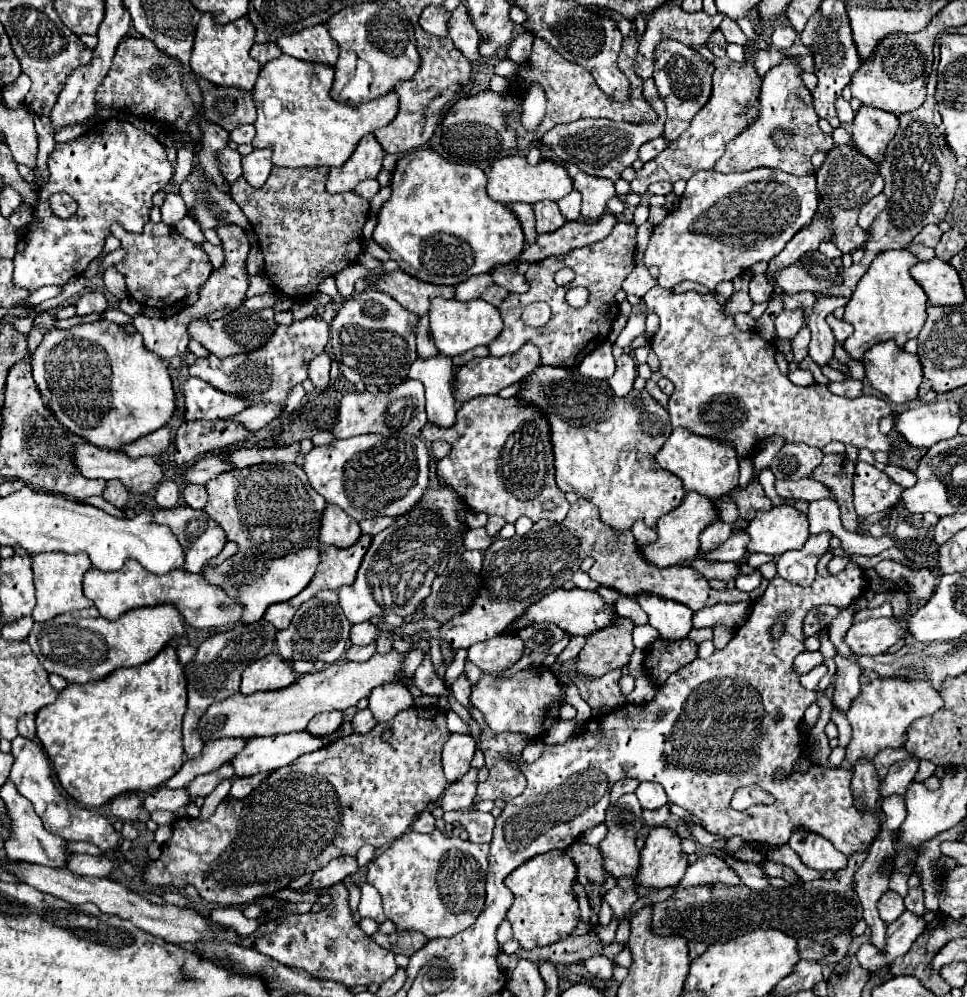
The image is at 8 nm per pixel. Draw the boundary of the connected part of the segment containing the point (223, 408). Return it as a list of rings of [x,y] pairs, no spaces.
[[[189,378],[181,390],[185,394],[187,420],[231,418],[249,406],[245,400],[239,400],[239,396],[227,396],[227,392],[219,392],[199,378]]]

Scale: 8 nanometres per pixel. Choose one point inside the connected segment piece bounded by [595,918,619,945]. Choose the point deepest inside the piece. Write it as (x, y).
(606, 933)

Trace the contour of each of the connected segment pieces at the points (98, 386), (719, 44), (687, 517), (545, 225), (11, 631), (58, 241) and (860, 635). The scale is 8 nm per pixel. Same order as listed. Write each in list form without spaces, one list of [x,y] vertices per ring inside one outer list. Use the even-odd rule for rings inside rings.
[[[109,320],[93,324],[79,324],[71,330],[51,330],[45,334],[41,346],[33,354],[33,378],[43,394],[43,400],[71,432],[103,450],[119,450],[121,444],[135,440],[163,428],[175,414],[175,392],[165,362],[143,346],[139,334],[125,334],[123,328]]]
[[[715,30],[715,32],[709,36],[709,40],[707,40],[707,48],[709,48],[717,58],[723,58],[723,56],[725,56],[725,46],[727,46],[727,42],[725,42],[721,30]]]
[[[687,492],[683,502],[657,522],[657,534],[659,534],[657,542],[639,548],[649,562],[661,568],[681,564],[683,560],[695,558],[699,554],[699,536],[707,526],[715,522],[719,522],[719,510],[715,506],[715,500],[707,500],[707,496],[699,496],[699,492]]]
[[[541,200],[535,206],[535,218],[537,218],[537,232],[545,234],[545,232],[555,232],[557,228],[561,228],[567,220],[561,214],[557,202],[551,200]]]
[[[21,618],[21,620],[17,620],[17,622],[9,624],[9,626],[3,626],[1,628],[1,636],[5,640],[25,640],[27,634],[31,632],[33,624],[35,624],[33,618]]]
[[[105,120],[91,128],[87,134],[57,144],[53,154],[49,156],[49,182],[39,192],[39,204],[35,206],[35,216],[41,218],[41,226],[31,230],[25,238],[25,250],[17,252],[13,258],[15,270],[13,270],[13,284],[19,288],[25,288],[29,292],[39,290],[47,284],[67,284],[71,278],[77,278],[85,272],[89,262],[103,250],[103,240],[111,234],[111,224],[121,224],[129,232],[141,232],[145,222],[149,220],[149,212],[153,208],[153,194],[157,190],[165,190],[167,184],[173,178],[173,164],[165,156],[163,144],[147,134],[145,130],[139,130],[131,126],[125,120]],[[55,192],[67,192],[73,200],[77,200],[77,212],[71,218],[59,218],[51,212],[49,198]]]
[[[905,614],[901,618],[889,616],[889,618],[857,622],[849,628],[845,642],[849,644],[851,652],[855,652],[855,654],[867,654],[867,656],[883,654],[899,640],[905,640],[911,636],[907,632],[909,616],[911,614]]]

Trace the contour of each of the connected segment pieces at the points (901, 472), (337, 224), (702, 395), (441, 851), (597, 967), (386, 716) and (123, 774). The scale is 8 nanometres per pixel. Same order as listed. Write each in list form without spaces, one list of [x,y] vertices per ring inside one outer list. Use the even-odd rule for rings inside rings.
[[[887,464],[885,474],[887,474],[891,480],[895,480],[897,484],[901,484],[903,488],[909,488],[911,484],[917,482],[917,476],[915,476],[913,472],[909,472],[909,470],[905,470],[905,468],[899,468],[899,466],[893,466],[893,464]]]
[[[273,166],[271,176],[261,188],[251,188],[251,184],[247,184],[243,176],[231,186],[231,198],[241,206],[241,210],[249,218],[259,238],[261,252],[265,256],[267,278],[271,280],[275,290],[279,290],[281,294],[293,300],[309,300],[317,296],[319,284],[325,278],[337,276],[347,266],[355,264],[359,254],[363,252],[361,238],[363,238],[363,226],[367,222],[367,214],[369,214],[369,202],[355,192],[329,194],[325,190],[327,172],[329,172],[327,166],[315,166],[315,168]]]
[[[653,286],[643,296],[643,300],[645,300],[645,306],[649,310],[655,310],[655,314],[661,318],[661,326],[657,334],[651,338],[651,348],[659,356],[663,376],[669,378],[675,386],[667,406],[673,428],[683,426],[701,436],[731,440],[737,448],[739,458],[751,456],[753,448],[769,436],[783,436],[787,444],[803,442],[813,448],[823,448],[829,442],[843,442],[855,448],[867,448],[871,452],[891,450],[889,438],[879,432],[879,420],[893,414],[889,402],[877,396],[859,396],[849,400],[849,398],[831,394],[825,384],[795,386],[777,368],[775,344],[761,340],[757,332],[737,330],[733,326],[733,318],[723,316],[723,306],[717,304],[711,292],[699,294],[691,290],[685,294],[673,294],[667,288]]]
[[[433,830],[431,834],[407,832],[399,840],[395,840],[389,848],[385,848],[371,864],[367,872],[367,882],[379,890],[383,896],[385,916],[395,922],[401,930],[419,930],[429,940],[433,938],[449,938],[457,932],[475,924],[479,912],[485,904],[485,876],[487,876],[487,856],[489,844],[473,844],[461,838],[443,836],[441,830]]]
[[[593,956],[593,958],[585,960],[585,968],[601,980],[611,980],[613,978],[613,962],[605,956]]]
[[[383,684],[369,696],[369,710],[377,722],[389,722],[399,710],[411,708],[413,696],[403,684]]]
[[[165,646],[153,660],[129,668],[115,670],[99,682],[69,684],[59,692],[57,700],[37,712],[37,736],[53,762],[61,786],[77,802],[87,808],[101,806],[123,792],[151,790],[169,780],[185,762],[181,720],[187,708],[185,666],[177,658],[173,646]]]

